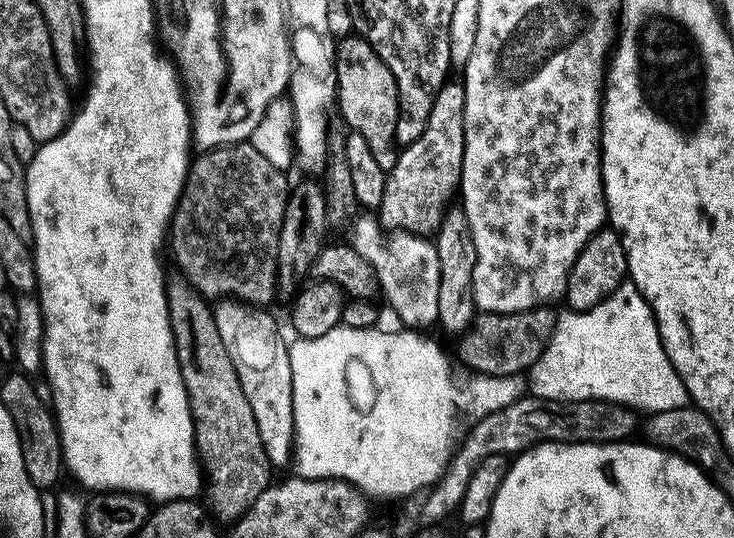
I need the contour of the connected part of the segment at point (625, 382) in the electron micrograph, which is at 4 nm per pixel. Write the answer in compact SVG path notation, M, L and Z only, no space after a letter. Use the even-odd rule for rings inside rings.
M631 282L620 284L614 294L592 308L592 392L596 392L596 400L626 404L633 410L689 407L686 386L680 381L680 376L666 354L664 343L660 341L656 315L644 301L644 295Z

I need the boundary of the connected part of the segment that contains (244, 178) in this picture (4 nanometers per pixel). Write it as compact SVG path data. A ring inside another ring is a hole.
M241 142L238 144L225 144L219 148L209 148L199 153L201 156L191 161L188 166L188 177L184 179L184 190L180 193L180 201L176 203L176 210L172 217L170 225L170 244L172 240L172 252L176 255L175 264L179 271L191 281L192 285L205 296L228 296L224 298L237 298L250 306L268 306L273 303L276 295L276 255L278 254L278 242L280 241L280 232L276 228L275 220L279 216L283 217L286 212L286 205L290 200L290 183L286 177L285 169L274 166L268 159L258 154L250 142Z

